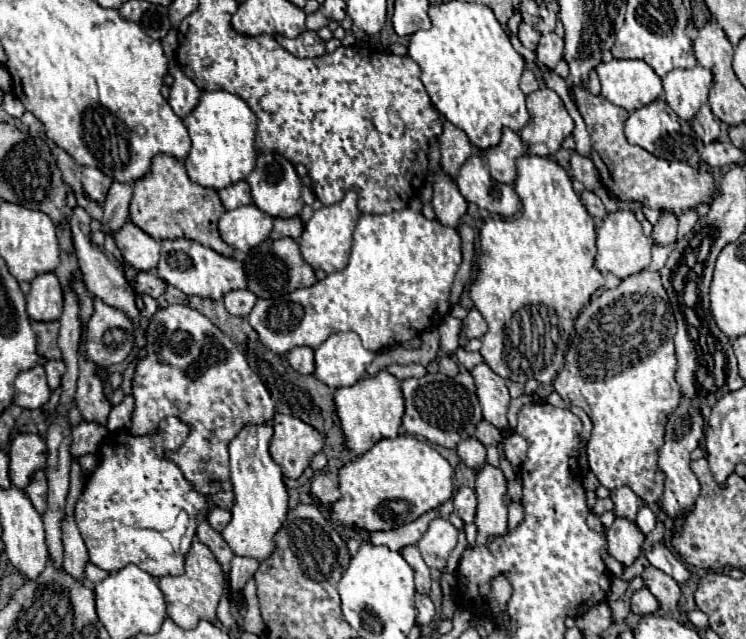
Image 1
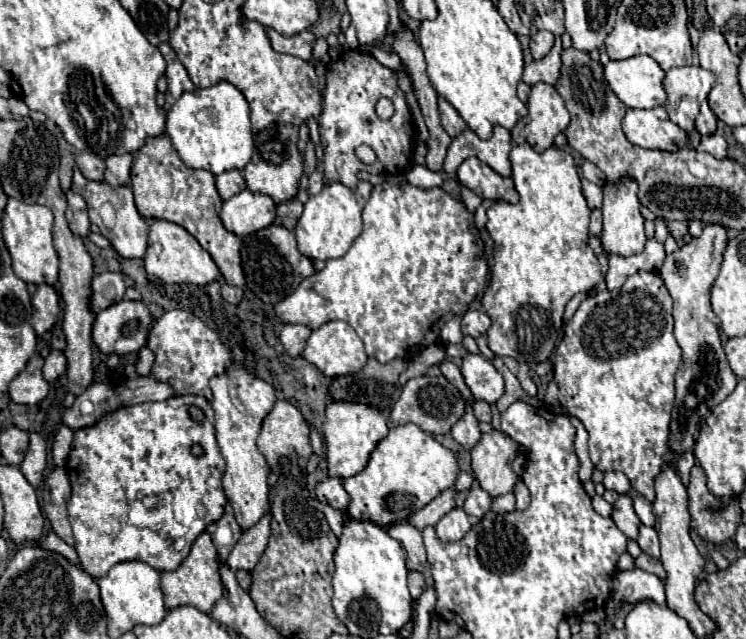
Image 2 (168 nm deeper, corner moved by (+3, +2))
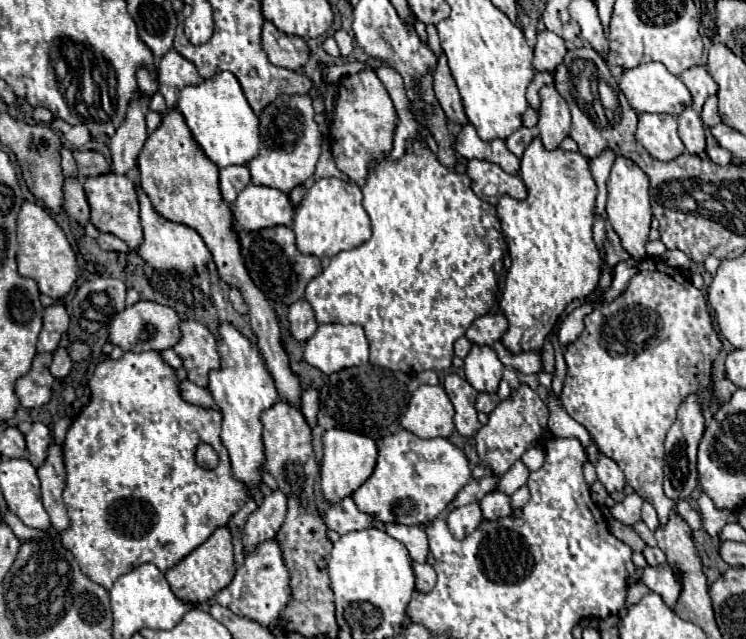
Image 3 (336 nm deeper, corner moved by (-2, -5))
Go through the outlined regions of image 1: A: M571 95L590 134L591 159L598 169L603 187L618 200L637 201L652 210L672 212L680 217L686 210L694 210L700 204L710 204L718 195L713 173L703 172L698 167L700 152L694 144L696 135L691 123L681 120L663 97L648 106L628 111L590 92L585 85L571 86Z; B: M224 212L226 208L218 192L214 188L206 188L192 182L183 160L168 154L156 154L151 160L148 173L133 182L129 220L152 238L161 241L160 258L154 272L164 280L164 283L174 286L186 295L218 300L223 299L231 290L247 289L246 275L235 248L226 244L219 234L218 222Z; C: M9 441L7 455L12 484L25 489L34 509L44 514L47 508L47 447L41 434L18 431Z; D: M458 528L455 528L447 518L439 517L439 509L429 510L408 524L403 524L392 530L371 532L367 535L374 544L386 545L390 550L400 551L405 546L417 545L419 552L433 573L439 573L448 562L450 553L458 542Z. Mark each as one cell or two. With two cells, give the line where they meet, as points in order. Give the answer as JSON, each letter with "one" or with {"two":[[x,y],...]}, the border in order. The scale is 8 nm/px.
{"A":{"two":[[629,111],[623,132],[630,143],[639,145],[658,157],[681,159],[697,166]]},"B":{"two":[[161,241],[175,237],[188,237],[207,247],[211,247],[223,255],[236,258]]},"C":{"two":[[44,471],[41,468],[38,469],[29,478],[25,489]]},"D":{"two":[[438,517],[429,522],[428,527],[417,544]]}}

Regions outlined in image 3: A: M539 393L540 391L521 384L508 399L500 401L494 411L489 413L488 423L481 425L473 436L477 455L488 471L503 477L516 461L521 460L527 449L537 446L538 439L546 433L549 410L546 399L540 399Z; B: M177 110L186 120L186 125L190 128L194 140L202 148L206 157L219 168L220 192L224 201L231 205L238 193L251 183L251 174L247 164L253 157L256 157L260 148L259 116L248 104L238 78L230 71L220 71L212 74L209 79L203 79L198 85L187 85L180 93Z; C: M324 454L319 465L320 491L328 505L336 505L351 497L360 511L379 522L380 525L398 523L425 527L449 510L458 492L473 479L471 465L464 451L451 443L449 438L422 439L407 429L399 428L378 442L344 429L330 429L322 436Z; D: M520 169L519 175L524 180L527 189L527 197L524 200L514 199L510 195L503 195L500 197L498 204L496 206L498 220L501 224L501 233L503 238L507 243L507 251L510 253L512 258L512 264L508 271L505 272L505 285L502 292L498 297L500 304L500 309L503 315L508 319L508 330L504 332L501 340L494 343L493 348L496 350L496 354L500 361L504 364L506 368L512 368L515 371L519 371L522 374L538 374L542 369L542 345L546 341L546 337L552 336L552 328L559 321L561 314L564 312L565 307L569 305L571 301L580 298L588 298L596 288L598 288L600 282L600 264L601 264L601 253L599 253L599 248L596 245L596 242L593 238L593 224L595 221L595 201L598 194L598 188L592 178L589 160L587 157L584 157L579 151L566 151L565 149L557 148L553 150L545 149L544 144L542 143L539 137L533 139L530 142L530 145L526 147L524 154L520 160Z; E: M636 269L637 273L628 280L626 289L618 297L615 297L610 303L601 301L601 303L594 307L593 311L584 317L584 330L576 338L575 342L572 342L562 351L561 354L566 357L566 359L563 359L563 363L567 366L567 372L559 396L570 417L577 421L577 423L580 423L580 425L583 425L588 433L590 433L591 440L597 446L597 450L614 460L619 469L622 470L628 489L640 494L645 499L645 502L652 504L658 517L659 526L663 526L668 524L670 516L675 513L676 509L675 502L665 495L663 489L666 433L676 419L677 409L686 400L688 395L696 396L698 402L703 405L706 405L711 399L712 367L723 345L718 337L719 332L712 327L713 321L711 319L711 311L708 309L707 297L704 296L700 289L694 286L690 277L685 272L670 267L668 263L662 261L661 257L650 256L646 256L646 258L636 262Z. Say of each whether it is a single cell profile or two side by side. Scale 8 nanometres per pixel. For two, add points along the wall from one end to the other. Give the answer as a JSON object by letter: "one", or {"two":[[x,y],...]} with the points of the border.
{"A":"one","B":{"two":[[246,165],[229,164],[219,169]]},"C":{"two":[[377,442],[377,456],[373,471],[352,495]]},"D":{"two":[[501,339],[501,342],[514,353],[523,350],[540,350]]},"E":"one"}

